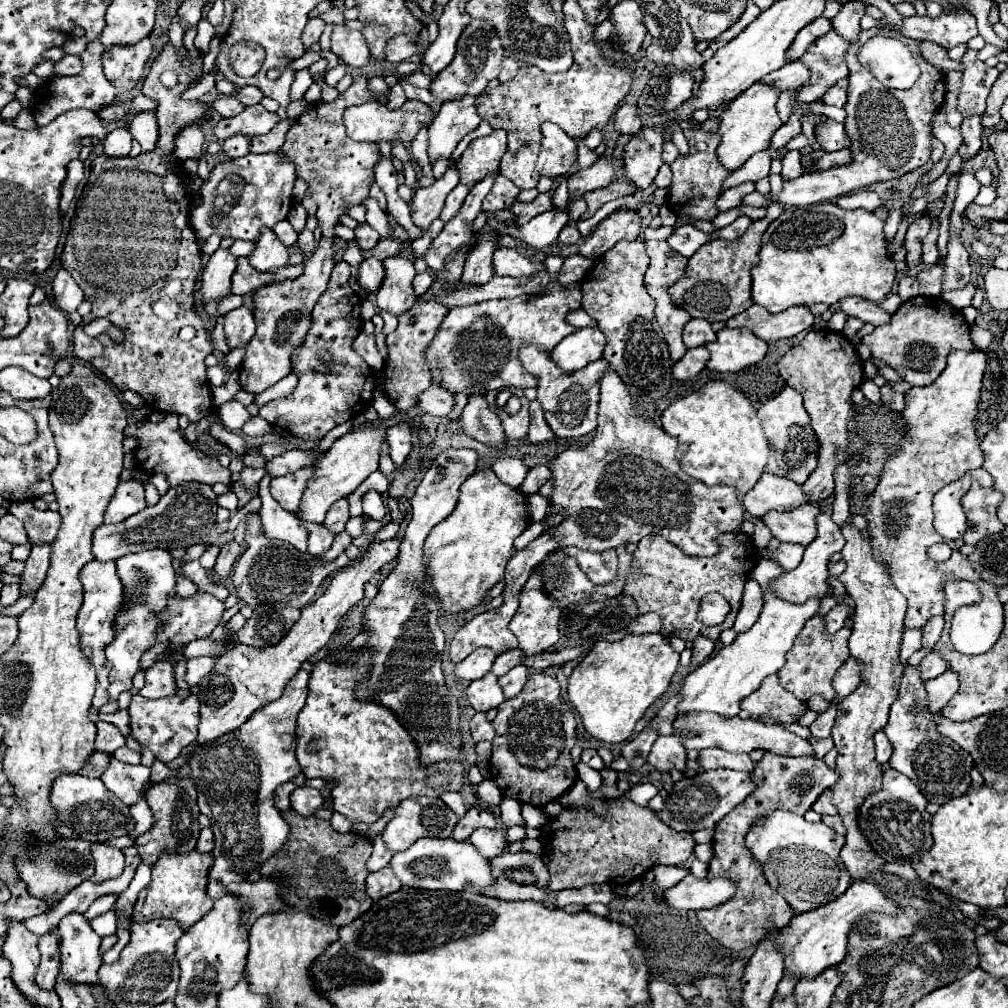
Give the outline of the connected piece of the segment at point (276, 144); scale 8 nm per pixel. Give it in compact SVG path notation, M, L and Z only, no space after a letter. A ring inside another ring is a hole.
M283 119L269 133L251 137L249 151L251 153L275 153L275 151L279 151L281 145L283 145L283 141L285 141L285 133L289 131L291 125L293 125L291 119Z

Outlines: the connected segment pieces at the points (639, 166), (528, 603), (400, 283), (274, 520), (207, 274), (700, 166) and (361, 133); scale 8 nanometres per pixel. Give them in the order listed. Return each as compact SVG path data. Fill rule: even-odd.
M665 125L645 127L625 145L623 175L639 189L647 189L661 167L661 149L667 141L667 133L663 131L663 127Z
M533 571L533 575L529 577L529 581L525 583L525 587L521 591L521 605L509 623L509 629L517 637L519 649L523 651L525 657L543 653L545 649L553 647L559 641L559 629L557 629L559 613L561 613L561 609L559 609L557 599L551 599L541 591L541 571Z
M389 257L383 263L385 267L385 281L381 289L375 293L377 307L381 311L389 311L391 315L399 317L413 307L417 295L413 293L411 281L415 277L413 261L405 257Z
M265 475L261 479L261 483L259 483L259 495L263 499L259 515L261 515L263 527L267 531L267 537L287 541L293 547L297 547L301 553L305 553L309 531L299 525L299 519L293 513L289 513L283 507L279 507L279 503L269 493L269 483L271 483L269 475Z
M217 249L201 275L201 305L221 301L231 295L231 275L235 257L227 249Z
M687 129L683 131L687 141L689 141L689 155L679 157L671 163L673 169L673 183L671 183L671 195L669 195L669 205L671 209L677 209L677 227L685 225L685 219L703 219L709 221L717 215L715 211L715 199L719 197L721 183L731 171L727 171L719 159L717 159L717 145L719 145L719 135L717 133L707 133L703 129Z
M369 101L369 103L345 109L347 135L353 141L371 141L371 143L387 141L387 143L391 143L391 141L399 139L403 147L409 147L411 141L415 139L417 131L421 127L429 127L431 123L433 123L433 111L427 103L421 103L421 101L405 101L399 109L387 109L379 101Z

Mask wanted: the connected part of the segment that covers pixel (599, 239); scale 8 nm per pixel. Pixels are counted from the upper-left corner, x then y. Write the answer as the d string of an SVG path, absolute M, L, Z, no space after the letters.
M615 211L607 219L603 219L593 233L585 237L579 247L583 257L601 257L607 253L617 241L633 241L641 233L641 217L635 211Z

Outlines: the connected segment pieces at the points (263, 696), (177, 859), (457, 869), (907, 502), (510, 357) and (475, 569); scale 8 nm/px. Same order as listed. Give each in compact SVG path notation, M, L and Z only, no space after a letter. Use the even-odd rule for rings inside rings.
M393 537L387 541L371 543L365 547L363 557L349 563L343 571L339 571L323 597L317 597L311 605L307 605L301 611L299 621L291 631L285 635L285 639L273 647L267 649L255 649L247 645L237 645L235 649L227 651L225 655L217 657L215 667L209 671L203 681L197 683L197 697L201 701L199 713L201 713L201 723L199 723L199 743L213 741L229 731L239 729L255 709L261 709L263 705L275 701L281 697L285 683L301 669L301 663L305 663L311 655L315 655L321 647L325 647L337 629L339 619L357 603L363 599L363 585L387 563L397 559L399 555L399 545L401 539Z
M191 851L185 855L163 853L151 869L151 883L139 893L133 909L135 923L149 923L153 919L175 919L185 931L195 925L213 907L213 899L207 895L207 875L213 863L211 853Z
M419 839L411 849L395 853L391 859L391 869L397 879L413 889L443 889L443 891L463 891L469 885L473 887L491 887L495 885L491 877L491 865L479 851L467 841L455 839Z
M953 351L947 359L945 371L927 387L911 387L907 391L907 403L903 409L903 421L905 421L905 435L899 441L893 457L885 463L885 469L879 477L879 483L875 491L867 499L867 509L863 515L867 517L867 531L871 539L871 547L875 549L875 559L883 563L893 577L893 585L907 597L907 613L905 613L905 627L923 627L933 615L943 615L943 603L945 603L945 583L955 581L955 579L965 579L977 583L979 591L983 595L997 595L997 587L985 583L979 573L973 571L971 563L967 561L965 555L959 553L957 545L951 541L953 555L945 563L935 563L927 561L927 547L933 543L941 543L943 537L935 531L933 527L933 511L931 511L931 501L933 495L947 483L963 477L969 469L977 469L983 465L983 451L979 449L979 437L975 431L975 425L967 425L963 421L963 415L975 415L977 417L977 407L979 407L979 397L981 397L981 381L983 373L987 369L987 353L985 351Z
M557 283L545 295L519 295L513 299L453 307L425 349L425 363L433 379L439 379L439 385L451 391L451 395L465 393L467 397L487 395L489 391L505 387L537 387L535 377L523 371L519 363L519 347L531 343L539 345L541 351L553 351L561 339L575 333L577 327L567 323L567 315L581 309L579 287L581 283L573 283L571 287L559 287ZM481 319L485 319L485 327L475 327Z
M491 469L475 471L463 485L453 513L425 539L423 563L445 615L467 613L485 603L487 591L505 575L513 541L527 529L527 497L507 487Z

